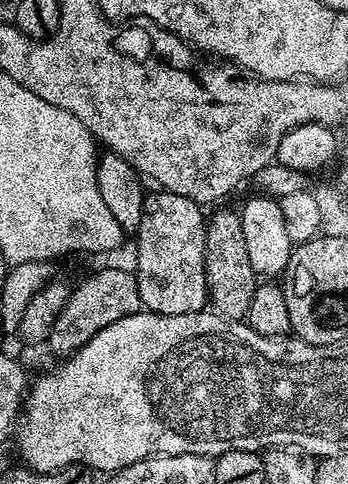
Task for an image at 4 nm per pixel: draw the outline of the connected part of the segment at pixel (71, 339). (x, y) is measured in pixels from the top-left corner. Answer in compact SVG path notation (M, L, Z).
M103 267L92 275L87 275L76 287L70 288L65 309L53 321L53 329L49 333L45 347L58 357L72 355L81 349L105 325L113 325L113 321L121 321L121 317L129 317L143 307L137 289L137 281L130 270L122 271L119 267Z

